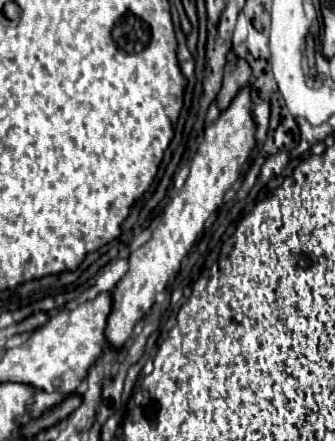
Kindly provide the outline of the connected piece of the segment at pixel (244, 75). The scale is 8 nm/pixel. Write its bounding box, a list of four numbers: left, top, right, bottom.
[218,58,250,110]

